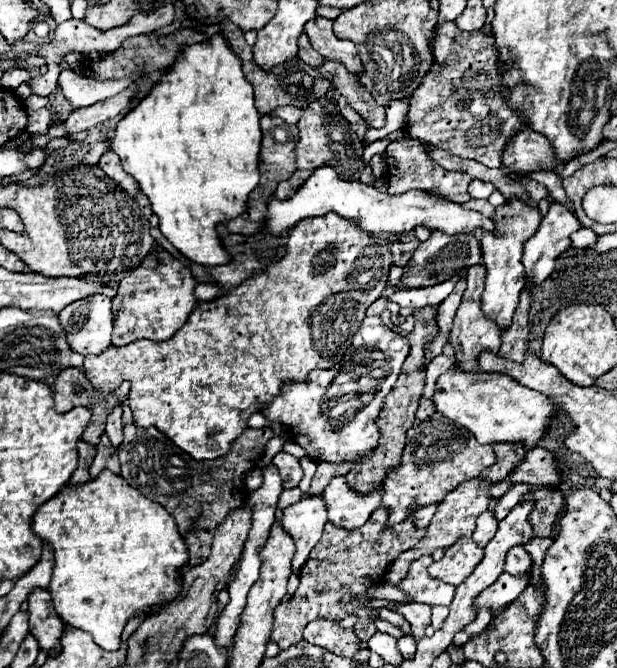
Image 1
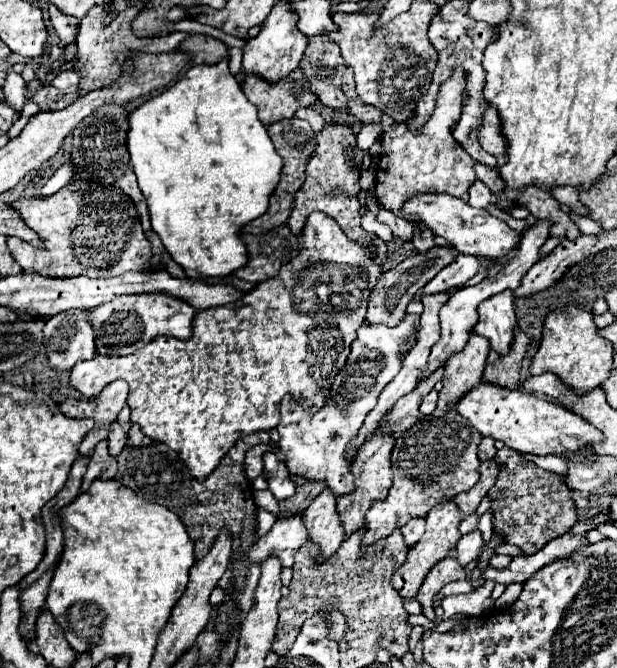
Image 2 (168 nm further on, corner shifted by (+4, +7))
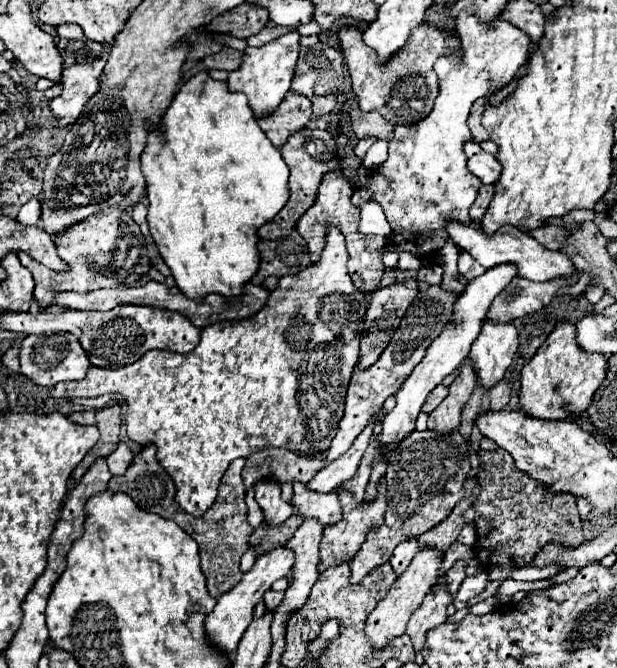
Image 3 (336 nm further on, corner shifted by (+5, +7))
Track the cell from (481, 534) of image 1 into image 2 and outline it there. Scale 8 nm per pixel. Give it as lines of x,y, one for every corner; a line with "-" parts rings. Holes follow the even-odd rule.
472,531
468,535
464,535
458,545
456,545
456,555
454,559
462,565
462,567
468,567
472,561
478,559
478,553
480,553
480,545
482,545
482,535
480,531

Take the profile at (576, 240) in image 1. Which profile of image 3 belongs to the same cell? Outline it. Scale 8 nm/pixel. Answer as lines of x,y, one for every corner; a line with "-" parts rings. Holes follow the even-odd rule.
449,219
449,221
445,221
445,231
457,243
459,249
467,251
471,257
475,257
477,263
481,263
487,269
501,265
501,263
513,263
519,269
517,275
525,277
529,281
547,281
549,277
557,277
557,275
567,277
575,269
573,263
569,261
569,257
565,257
561,251
545,249
539,241
535,241
531,235
527,235
525,231
521,231
513,225
503,225
495,233
487,235
481,227
477,227
473,223
461,223
461,221

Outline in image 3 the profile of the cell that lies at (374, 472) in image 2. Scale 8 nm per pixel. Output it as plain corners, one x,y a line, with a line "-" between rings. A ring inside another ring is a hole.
381,477
377,481
377,495
375,499
371,501
363,501
363,503
357,503
355,501
355,495
351,491
345,491
345,489
339,489
339,501
343,505
343,519
339,523
333,523
329,527
325,527
323,531
323,539
321,539
321,563
319,563
319,571
331,567
331,565
339,565
341,561
347,561
351,559
357,549
363,545
365,537
367,537
367,531
371,527
377,527
381,525
383,521
383,515
385,515
385,509
387,509
387,491
385,491
385,477

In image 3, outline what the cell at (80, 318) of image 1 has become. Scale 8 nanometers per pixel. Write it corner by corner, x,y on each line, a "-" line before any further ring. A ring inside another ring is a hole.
53,333
53,335
29,335
21,343
21,373
27,375
31,381
43,387
55,387
61,381
81,379
89,369
89,357
77,337
73,333

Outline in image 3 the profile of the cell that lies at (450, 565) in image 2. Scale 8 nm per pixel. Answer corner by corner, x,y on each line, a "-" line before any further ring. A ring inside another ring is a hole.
441,575
439,581
425,595
419,609
413,611
413,617
407,623
407,635
411,637
415,651
419,651
421,645
425,643
425,633
429,629
445,623
445,619
447,619
445,609
451,601
453,601
453,597
449,597
449,589
445,587
445,575

